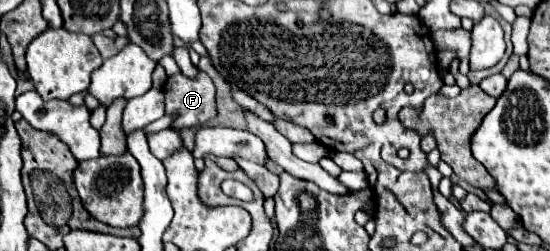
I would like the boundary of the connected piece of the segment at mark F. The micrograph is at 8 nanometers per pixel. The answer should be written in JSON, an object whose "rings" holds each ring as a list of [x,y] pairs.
{"rings":[[[205,72],[197,78],[187,78],[175,74],[165,84],[167,114],[175,114],[173,128],[203,126],[207,120],[215,118],[215,86]]]}

